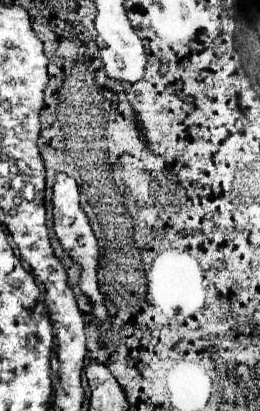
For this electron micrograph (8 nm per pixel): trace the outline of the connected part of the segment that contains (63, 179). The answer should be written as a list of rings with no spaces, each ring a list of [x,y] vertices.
[[[57,174],[55,186],[53,186],[53,216],[55,216],[55,234],[57,240],[61,242],[61,246],[65,248],[65,252],[77,262],[81,264],[83,272],[81,272],[81,280],[79,280],[79,288],[89,296],[93,308],[95,308],[95,316],[99,318],[99,328],[105,332],[109,330],[109,316],[105,312],[105,304],[103,304],[103,296],[99,292],[97,286],[97,260],[99,260],[99,250],[97,250],[97,238],[89,226],[89,220],[79,204],[79,188],[77,182],[73,178],[69,178],[67,174]]]

